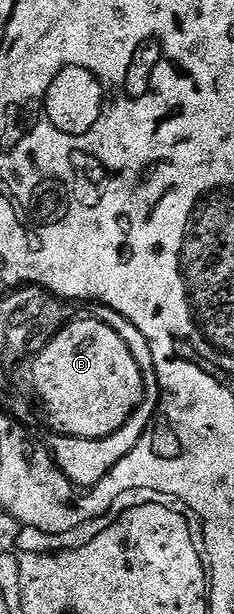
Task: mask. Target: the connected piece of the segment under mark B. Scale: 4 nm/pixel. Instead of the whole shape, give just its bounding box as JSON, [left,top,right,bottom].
[37,316,141,438]

